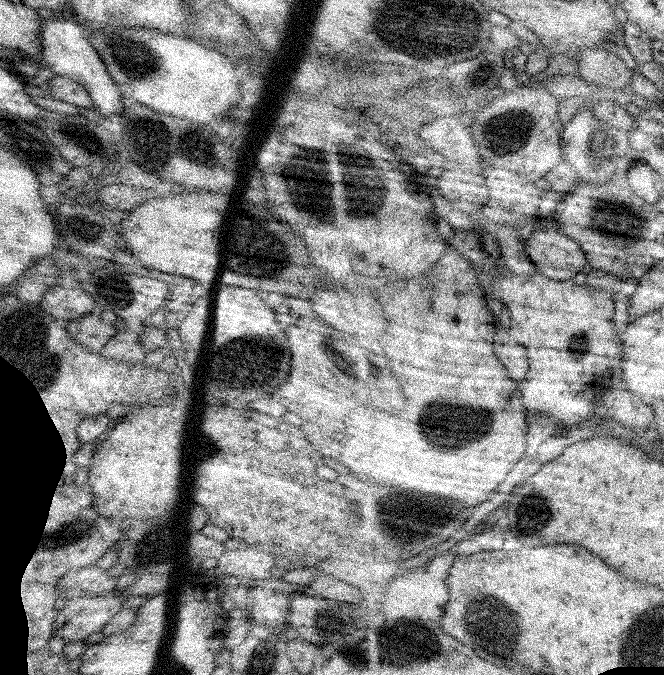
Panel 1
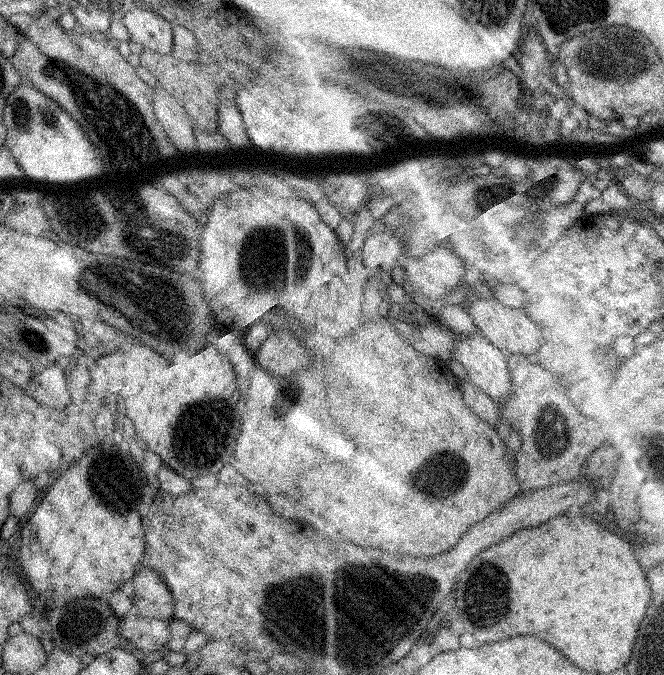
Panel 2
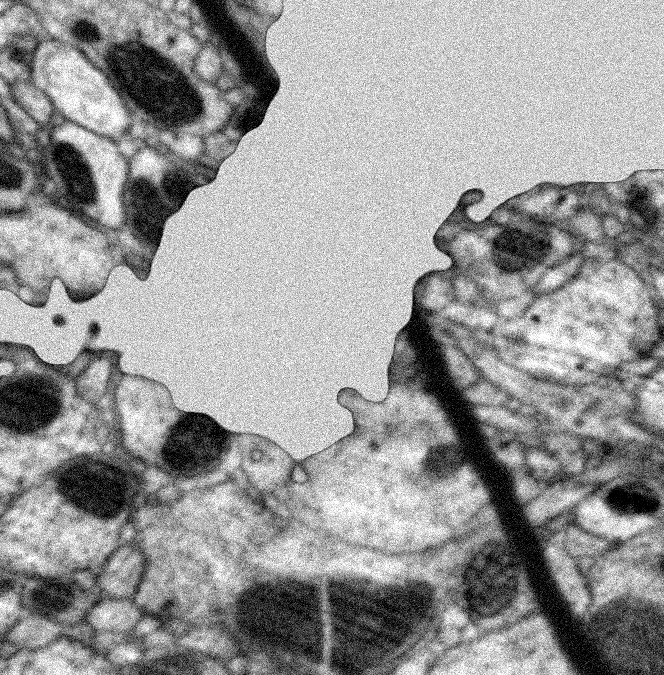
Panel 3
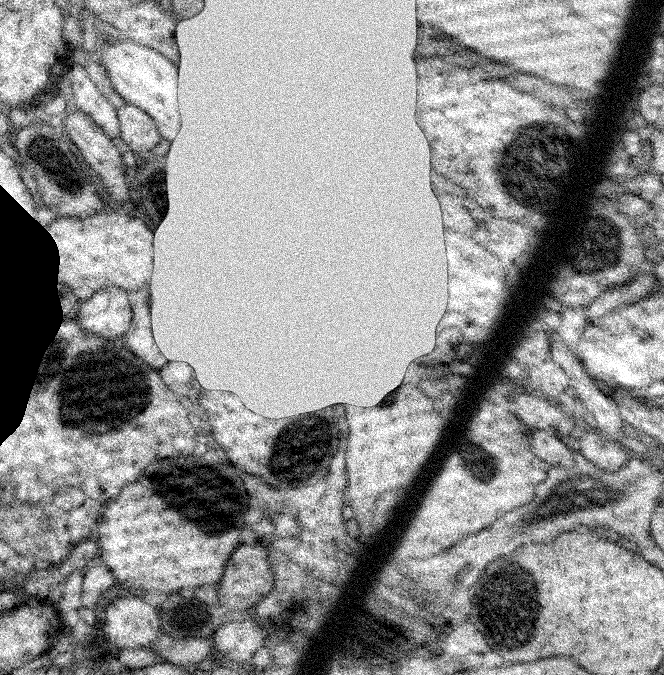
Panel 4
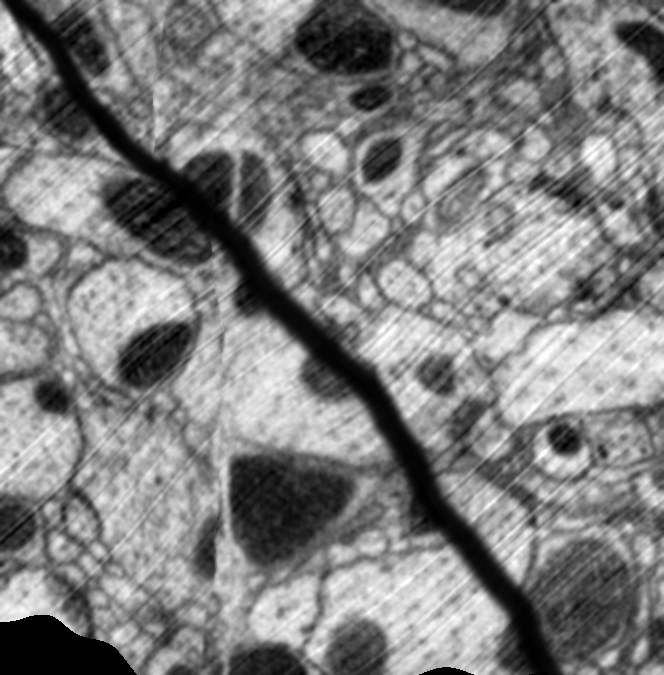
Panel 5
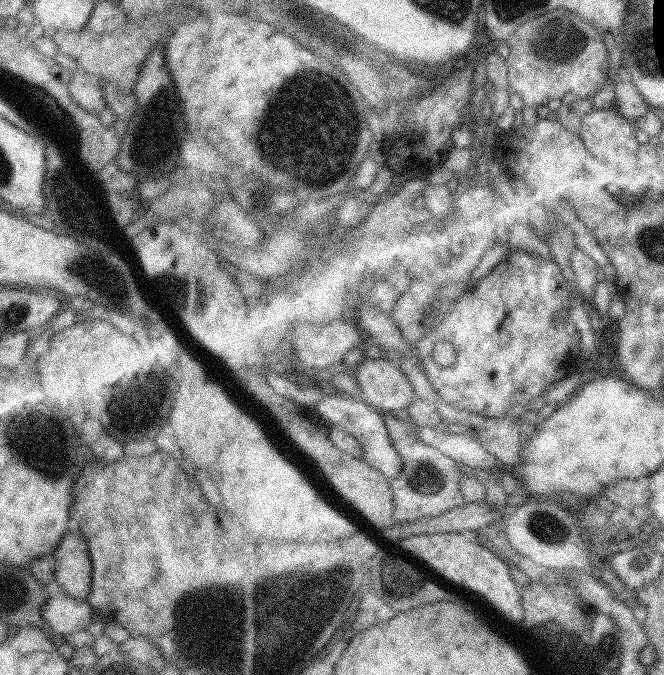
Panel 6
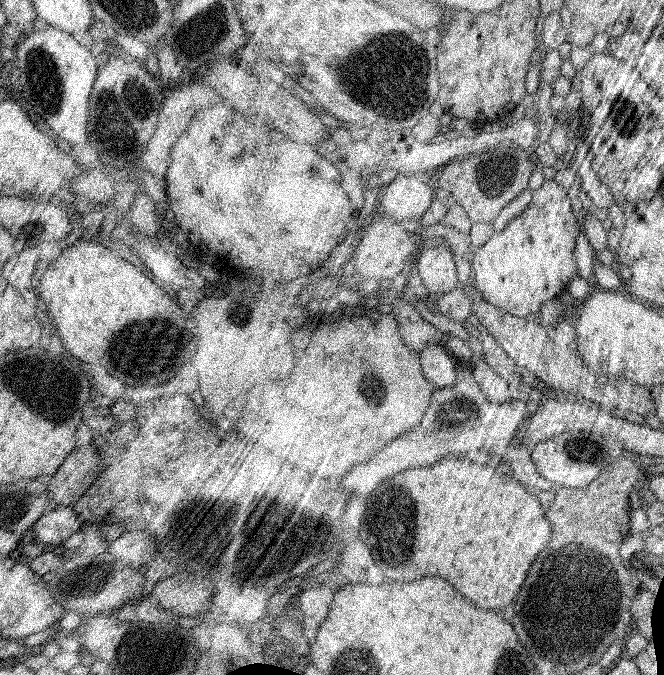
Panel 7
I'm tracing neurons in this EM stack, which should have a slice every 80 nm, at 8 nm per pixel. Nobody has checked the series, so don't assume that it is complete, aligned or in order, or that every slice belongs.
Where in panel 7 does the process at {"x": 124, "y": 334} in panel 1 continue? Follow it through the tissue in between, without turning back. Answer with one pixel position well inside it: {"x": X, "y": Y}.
{"x": 18, "y": 271}

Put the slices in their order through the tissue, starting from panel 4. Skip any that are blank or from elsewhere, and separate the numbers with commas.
4, 7, 3, 6, 2, 5, 1

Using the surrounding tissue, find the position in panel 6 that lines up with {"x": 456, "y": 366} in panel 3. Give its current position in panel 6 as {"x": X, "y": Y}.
{"x": 389, "y": 381}

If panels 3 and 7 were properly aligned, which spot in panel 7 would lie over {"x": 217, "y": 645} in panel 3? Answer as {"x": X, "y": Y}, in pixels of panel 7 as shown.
{"x": 130, "y": 558}

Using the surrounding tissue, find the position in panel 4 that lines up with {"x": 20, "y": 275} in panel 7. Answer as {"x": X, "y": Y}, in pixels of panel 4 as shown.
{"x": 175, "y": 386}

